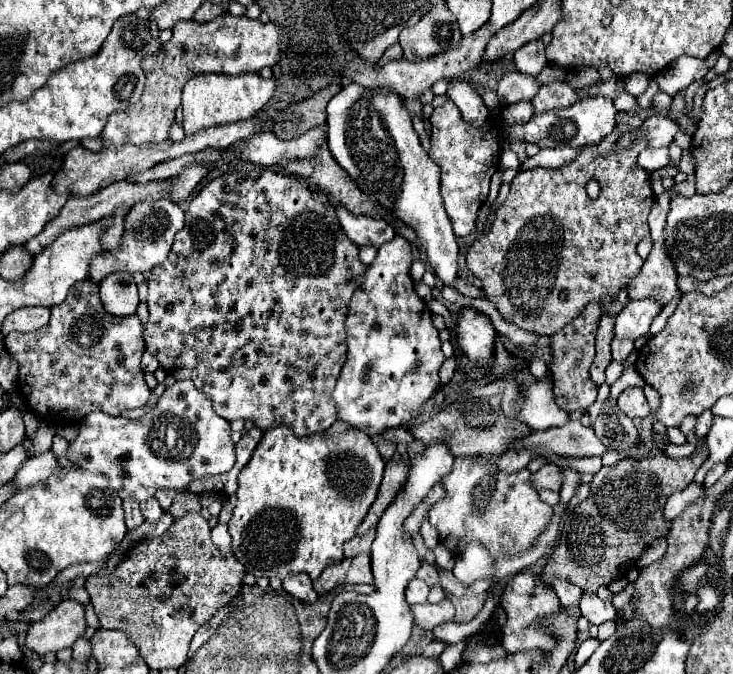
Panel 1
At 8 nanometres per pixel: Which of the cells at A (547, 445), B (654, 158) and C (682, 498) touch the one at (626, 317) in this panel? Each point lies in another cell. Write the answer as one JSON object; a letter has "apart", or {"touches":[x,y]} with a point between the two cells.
{"A":"apart","B":"apart","C":"apart"}

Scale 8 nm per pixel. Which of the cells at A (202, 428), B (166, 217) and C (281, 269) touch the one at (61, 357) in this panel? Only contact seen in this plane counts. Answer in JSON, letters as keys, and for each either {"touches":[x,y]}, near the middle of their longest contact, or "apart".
{"A":{"touches":[101,412]},"B":{"touches":[92,281]},"C":{"touches":[143,339]}}

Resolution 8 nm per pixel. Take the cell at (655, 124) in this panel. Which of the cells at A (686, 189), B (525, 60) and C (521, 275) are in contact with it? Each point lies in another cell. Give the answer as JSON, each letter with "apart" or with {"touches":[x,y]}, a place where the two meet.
{"A":"apart","B":"apart","C":{"touches":[645,136]}}

